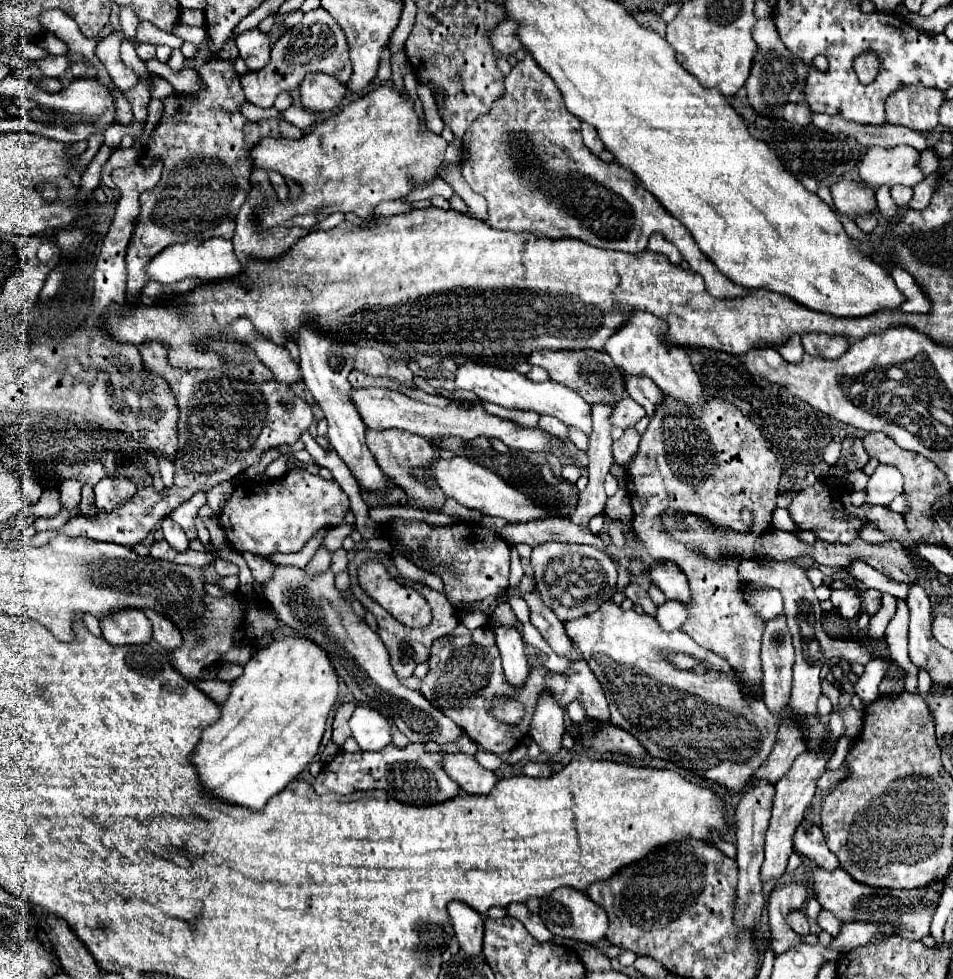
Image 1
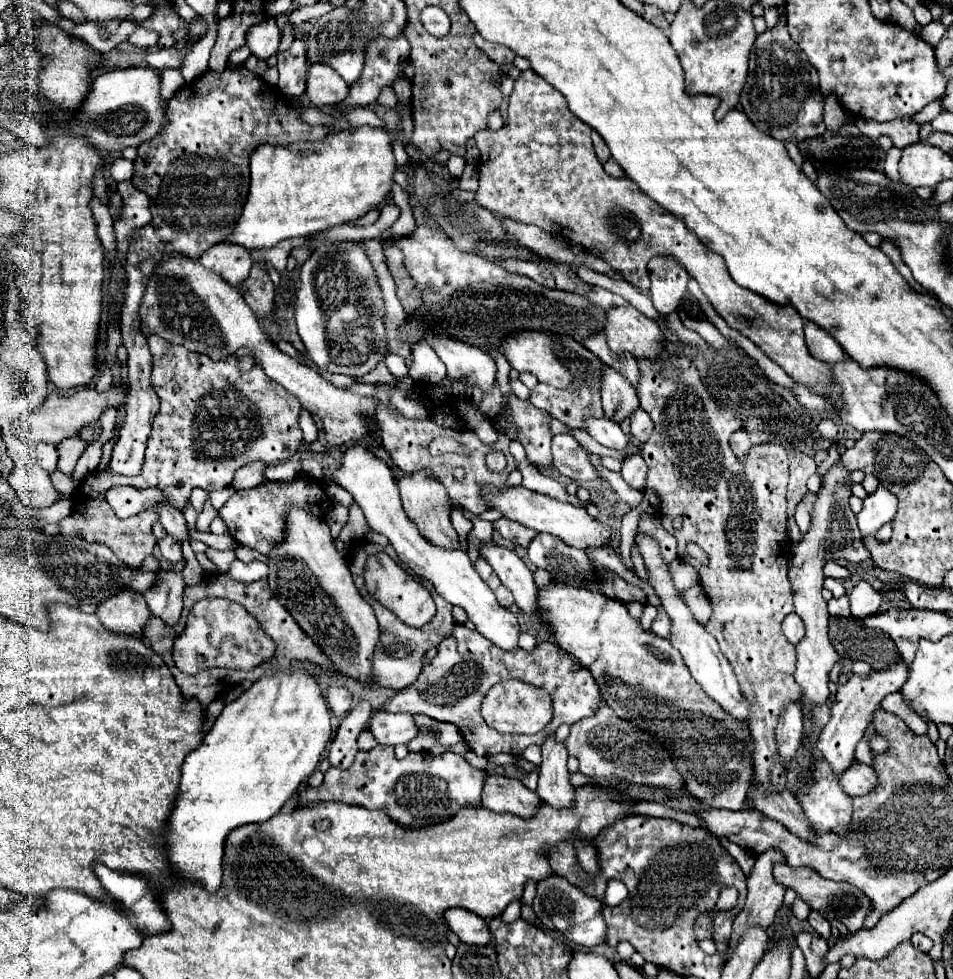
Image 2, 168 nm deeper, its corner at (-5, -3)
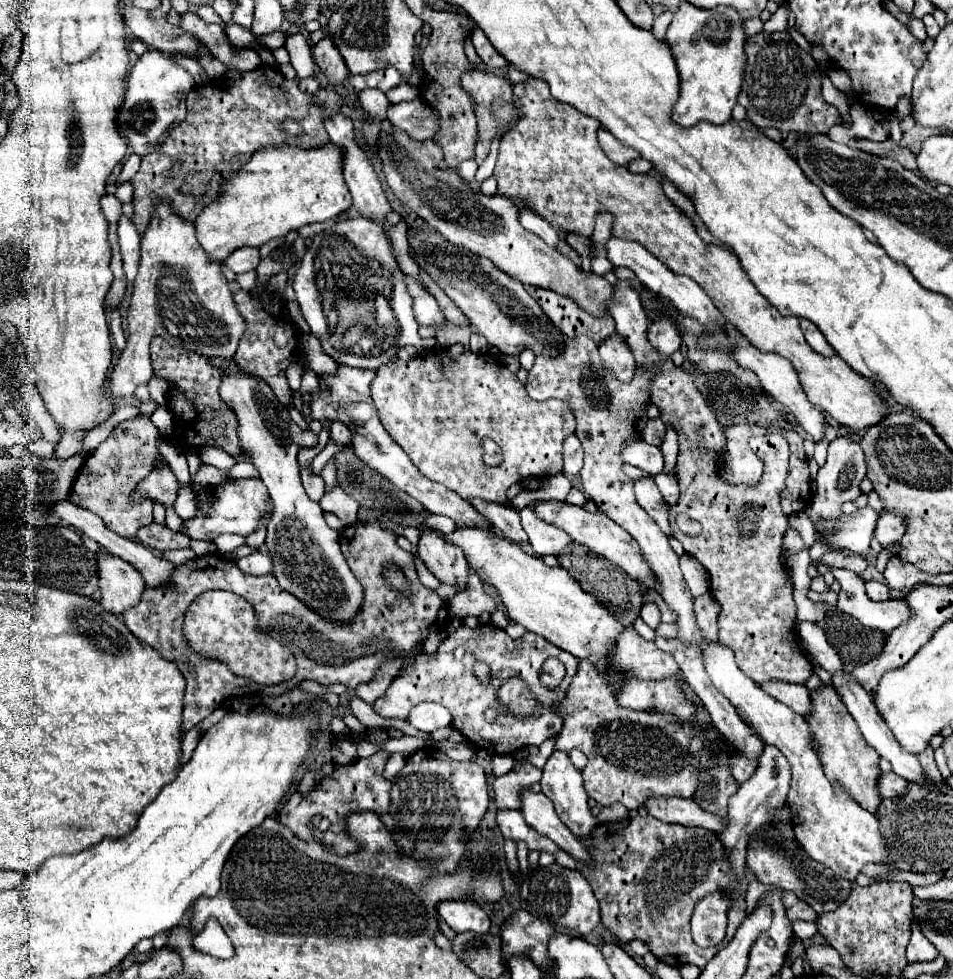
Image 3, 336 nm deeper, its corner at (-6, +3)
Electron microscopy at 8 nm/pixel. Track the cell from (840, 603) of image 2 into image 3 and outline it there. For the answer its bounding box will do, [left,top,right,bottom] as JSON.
[831,568,911,633]

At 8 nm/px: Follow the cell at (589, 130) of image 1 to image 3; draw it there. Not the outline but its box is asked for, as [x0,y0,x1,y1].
[599,129,639,165]

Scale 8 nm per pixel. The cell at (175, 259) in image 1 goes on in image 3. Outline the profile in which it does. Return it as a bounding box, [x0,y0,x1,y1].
[223,247,261,273]

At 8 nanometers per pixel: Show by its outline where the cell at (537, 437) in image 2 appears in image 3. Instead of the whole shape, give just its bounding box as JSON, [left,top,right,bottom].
[371,349,575,503]

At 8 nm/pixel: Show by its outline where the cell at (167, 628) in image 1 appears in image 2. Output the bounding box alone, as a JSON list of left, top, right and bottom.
[144,573,184,627]

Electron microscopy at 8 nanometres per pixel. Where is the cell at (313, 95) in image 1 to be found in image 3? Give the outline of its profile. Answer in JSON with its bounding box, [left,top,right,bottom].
[313,37,349,85]

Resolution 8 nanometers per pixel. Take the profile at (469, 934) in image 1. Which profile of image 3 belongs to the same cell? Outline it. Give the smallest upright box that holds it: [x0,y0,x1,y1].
[437,899,491,933]

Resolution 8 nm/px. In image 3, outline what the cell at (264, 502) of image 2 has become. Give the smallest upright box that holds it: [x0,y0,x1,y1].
[181,479,269,541]

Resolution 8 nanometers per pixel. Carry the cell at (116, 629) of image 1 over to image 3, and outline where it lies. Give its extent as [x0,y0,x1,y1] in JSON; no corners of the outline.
[97,553,145,615]

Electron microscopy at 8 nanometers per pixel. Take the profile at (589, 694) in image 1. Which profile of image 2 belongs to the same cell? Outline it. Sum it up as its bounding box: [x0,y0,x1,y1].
[382,625,600,757]

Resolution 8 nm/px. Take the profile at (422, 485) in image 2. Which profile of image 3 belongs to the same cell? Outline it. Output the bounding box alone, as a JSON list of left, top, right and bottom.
[417,529,469,587]

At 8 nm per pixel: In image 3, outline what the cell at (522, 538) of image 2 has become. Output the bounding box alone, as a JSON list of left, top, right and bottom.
[469,499,527,543]

